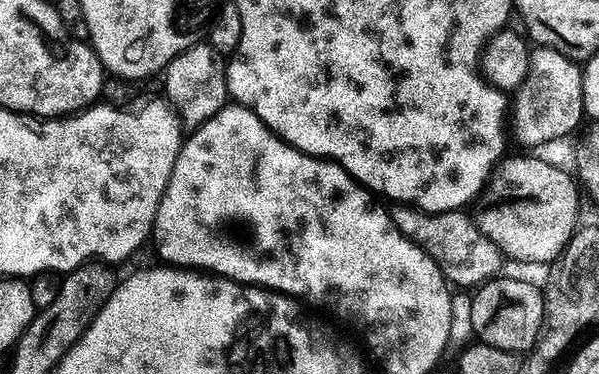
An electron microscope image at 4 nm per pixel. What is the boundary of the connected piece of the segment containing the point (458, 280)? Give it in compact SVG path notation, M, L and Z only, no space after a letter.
M395 204L390 219L412 243L416 243L442 269L447 282L454 287L477 287L503 272L504 255L478 230L477 220L469 212L426 213L413 205Z

